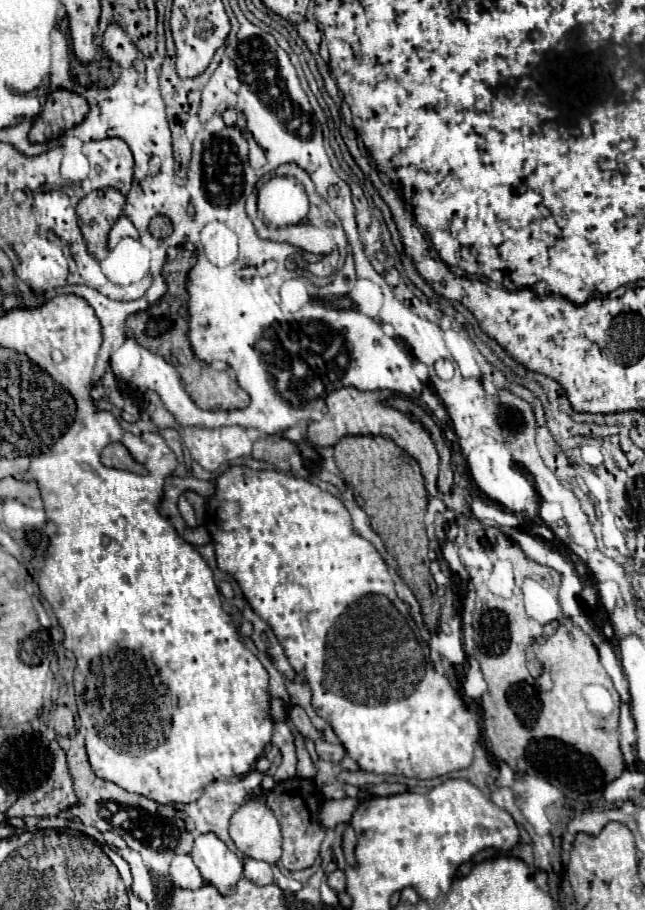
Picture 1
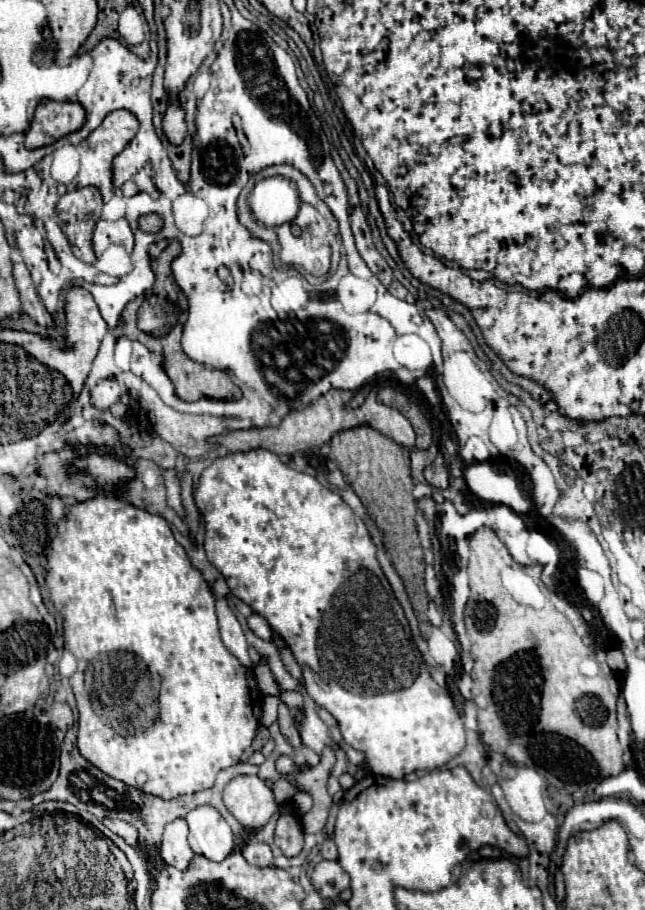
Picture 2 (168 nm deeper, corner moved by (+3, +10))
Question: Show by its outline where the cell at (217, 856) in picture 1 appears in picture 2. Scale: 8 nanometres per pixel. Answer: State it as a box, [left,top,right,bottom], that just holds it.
[185,806,233,860]

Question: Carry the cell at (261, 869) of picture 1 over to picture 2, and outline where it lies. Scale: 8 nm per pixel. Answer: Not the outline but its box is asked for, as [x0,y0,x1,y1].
[243,842,273,866]

